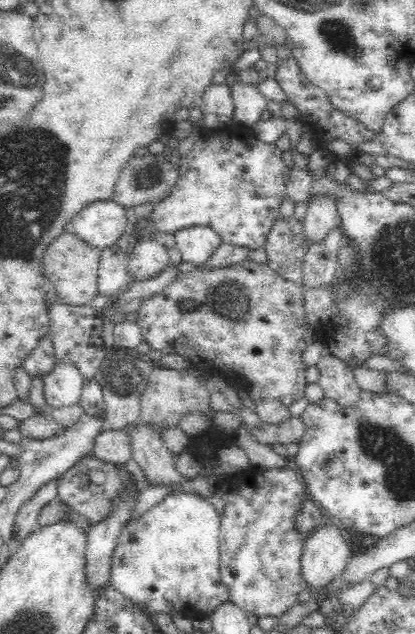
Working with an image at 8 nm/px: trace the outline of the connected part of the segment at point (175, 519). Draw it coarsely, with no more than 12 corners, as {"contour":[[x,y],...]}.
{"contour":[[167,494],[121,527],[111,588],[152,613],[210,614],[220,517]]}

